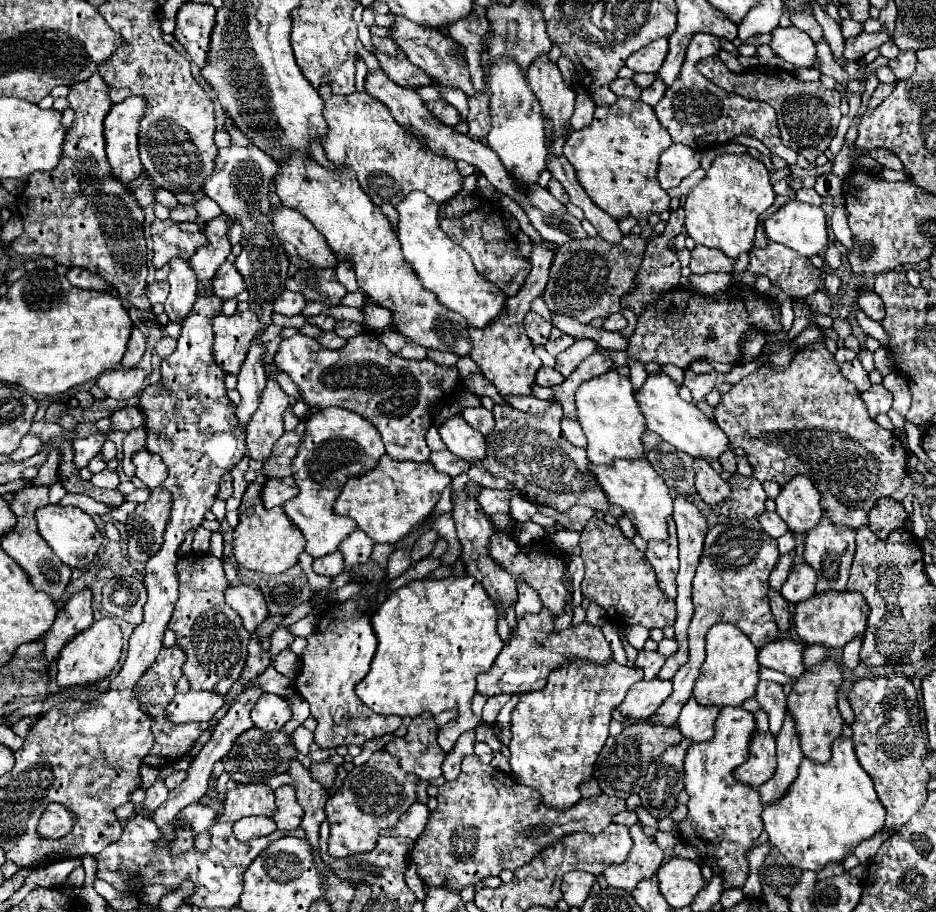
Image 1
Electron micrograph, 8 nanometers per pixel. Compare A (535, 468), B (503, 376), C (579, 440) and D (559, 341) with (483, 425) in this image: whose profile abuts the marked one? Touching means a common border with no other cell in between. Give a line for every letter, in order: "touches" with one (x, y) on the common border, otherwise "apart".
A: touches (494, 423)
B: apart
C: apart
D: apart

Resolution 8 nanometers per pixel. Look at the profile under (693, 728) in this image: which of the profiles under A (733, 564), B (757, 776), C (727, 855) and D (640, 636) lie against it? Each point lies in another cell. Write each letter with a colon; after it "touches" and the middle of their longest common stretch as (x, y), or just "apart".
A: touches (681, 709)
B: apart
C: touches (713, 730)
D: apart

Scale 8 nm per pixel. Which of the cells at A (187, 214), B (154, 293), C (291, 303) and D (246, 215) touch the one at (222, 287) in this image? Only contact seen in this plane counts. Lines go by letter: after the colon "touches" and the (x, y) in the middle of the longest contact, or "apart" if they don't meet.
A: apart
B: apart
C: apart
D: touches (240, 274)

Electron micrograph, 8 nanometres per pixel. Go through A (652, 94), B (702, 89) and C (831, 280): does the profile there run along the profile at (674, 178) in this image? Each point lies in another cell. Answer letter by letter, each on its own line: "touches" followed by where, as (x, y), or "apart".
A: apart
B: touches (687, 146)
C: apart

